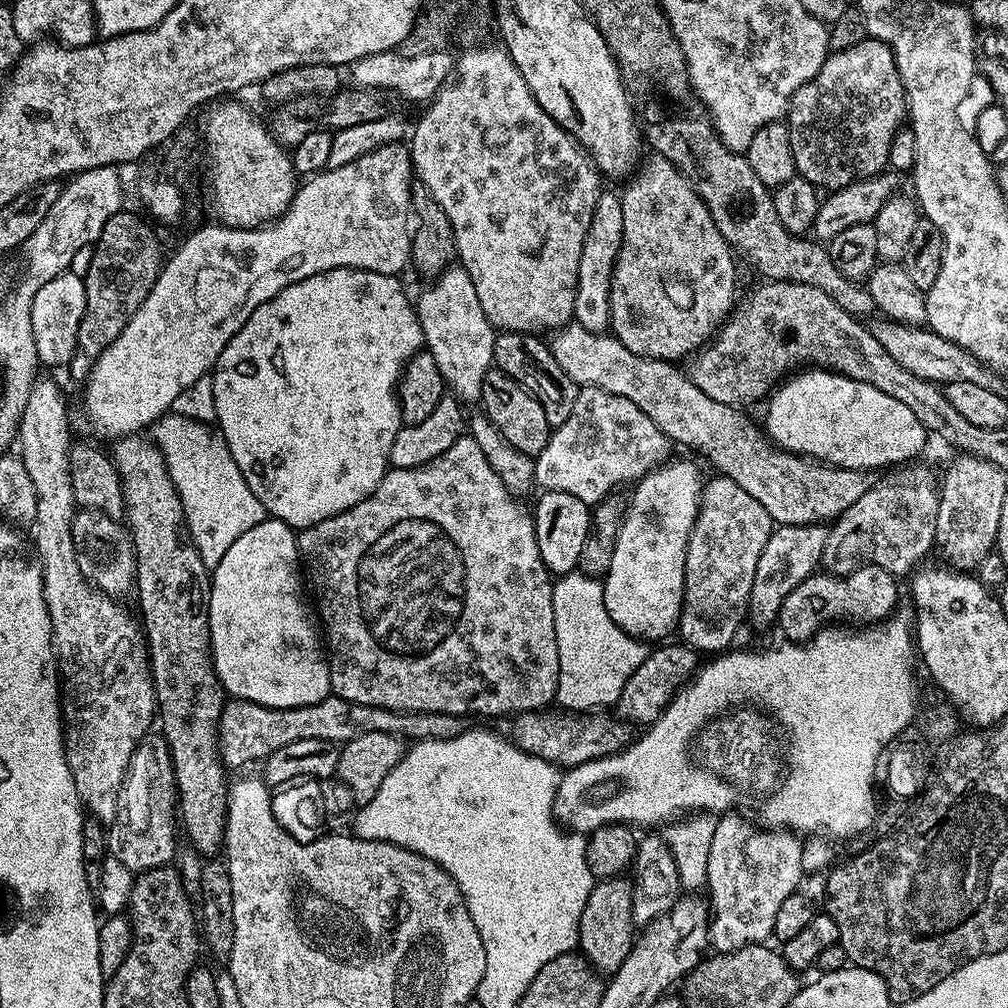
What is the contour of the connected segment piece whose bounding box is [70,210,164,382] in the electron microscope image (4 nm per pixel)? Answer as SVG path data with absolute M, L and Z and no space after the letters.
M127 210L116 212L106 222L90 255L92 258L88 264L88 272L83 273L86 310L82 322L78 326L76 355L72 357L70 365L72 376L77 382L83 381L87 377L93 360L97 360L102 352L122 334L126 322L130 322L133 314L140 309L146 294L154 286L164 265L164 253L162 254L162 248L155 232L140 217L127 212Z

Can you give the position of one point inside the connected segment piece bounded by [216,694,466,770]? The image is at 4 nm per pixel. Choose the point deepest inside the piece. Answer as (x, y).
(247, 731)

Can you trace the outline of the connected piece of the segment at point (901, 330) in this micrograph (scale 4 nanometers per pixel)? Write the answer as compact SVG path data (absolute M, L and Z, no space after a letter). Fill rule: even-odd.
M880 318L877 324L871 325L871 329L878 338L878 342L886 346L886 354L890 354L894 362L910 370L910 374L918 374L918 378L941 386L954 382L974 382L977 386L986 386L986 390L1001 391L1001 373L993 368L987 368L981 360L974 358L966 350L962 350L962 346L954 346L954 342L942 338L927 326L909 326L900 324L897 320Z

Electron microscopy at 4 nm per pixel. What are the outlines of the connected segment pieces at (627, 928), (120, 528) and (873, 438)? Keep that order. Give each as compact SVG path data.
M612 876L608 880L596 880L590 890L590 898L586 898L586 906L582 906L582 918L578 926L578 952L588 961L591 967L595 968L601 974L611 974L618 970L618 966L622 966L622 962L626 962L626 958L630 954L634 943L634 925L632 923L632 882L631 879L624 876Z
M91 510L77 511L72 519L72 541L76 547L76 561L88 583L113 598L124 598L136 583L136 551L131 535L119 519Z
M800 370L789 375L767 397L767 404L768 421L763 421L762 428L777 448L818 460L821 464L833 464L835 468L863 472L884 468L887 464L900 464L903 460L914 459L930 440L928 429L914 418L910 406L898 402L898 398L890 398L890 394L882 394L882 390L874 390L874 386L866 382L851 380L849 376L831 370Z

